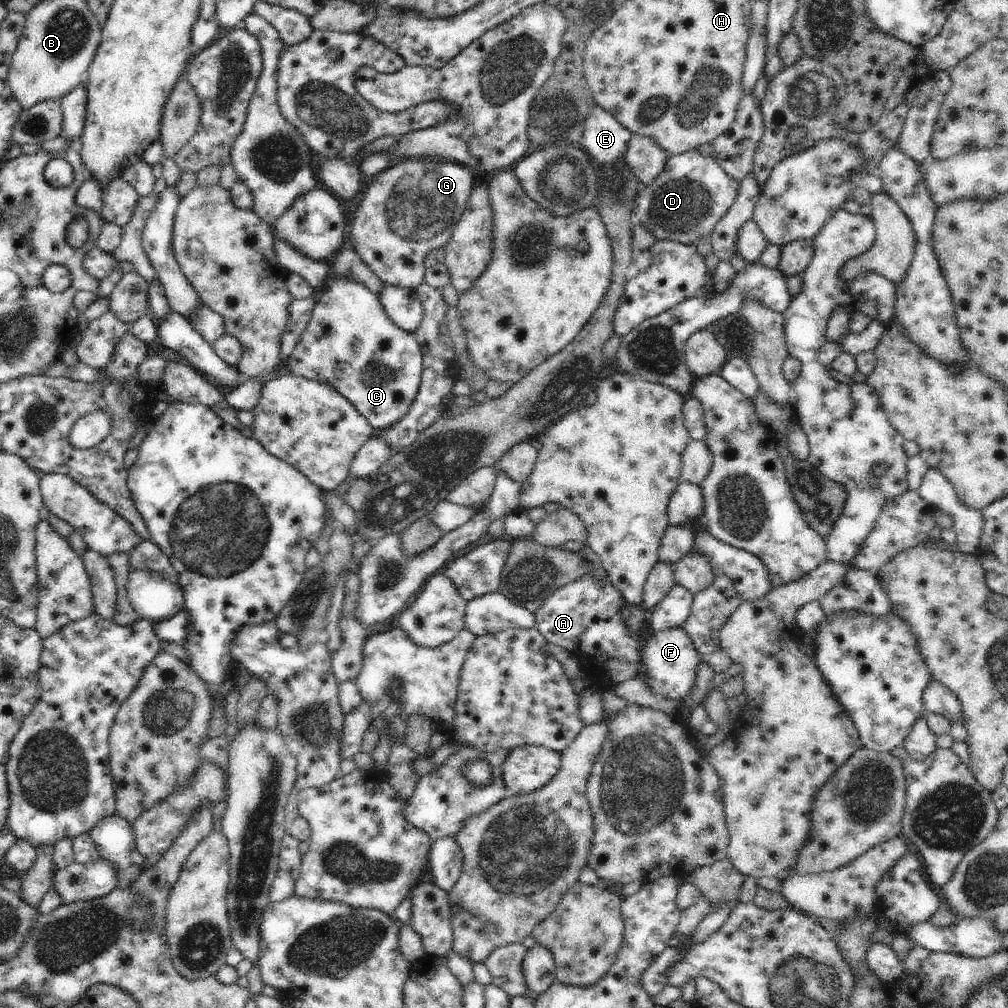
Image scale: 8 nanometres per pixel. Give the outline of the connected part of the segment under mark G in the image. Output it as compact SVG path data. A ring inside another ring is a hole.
M425 158L395 163L373 178L356 208L349 237L356 254L386 286L417 289L424 282L426 254L448 244L474 187L473 171L460 163Z

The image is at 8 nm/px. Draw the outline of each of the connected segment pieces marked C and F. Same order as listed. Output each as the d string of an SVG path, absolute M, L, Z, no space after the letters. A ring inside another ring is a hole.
M329 276L322 298L316 301L312 316L300 335L285 366L294 376L301 376L320 384L328 383L349 400L375 431L392 427L409 411L419 391L423 371L420 345L411 333L396 326L386 314L378 295L360 281Z
M683 627L662 630L652 635L642 645L640 664L648 674L648 688L667 699L682 700L692 690L703 656L698 654L692 640Z

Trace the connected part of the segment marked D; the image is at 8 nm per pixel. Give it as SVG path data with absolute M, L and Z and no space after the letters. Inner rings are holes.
M689 150L669 157L662 174L654 182L638 189L634 215L658 241L666 239L686 245L695 244L702 236L712 234L716 224L736 200L740 187L741 182L730 178L716 164L714 157Z

